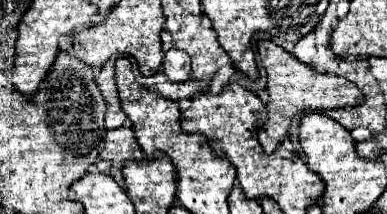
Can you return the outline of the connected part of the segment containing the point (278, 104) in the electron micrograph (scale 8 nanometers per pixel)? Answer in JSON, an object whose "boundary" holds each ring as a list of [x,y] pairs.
{"boundary":[[[260,39],[258,41],[258,55],[262,59],[262,65],[268,73],[268,83],[266,83],[266,91],[270,95],[266,109],[268,109],[268,121],[262,125],[262,129],[258,131],[258,141],[264,147],[266,153],[272,153],[282,137],[288,135],[290,129],[290,121],[294,115],[300,115],[302,111],[320,111],[320,109],[340,109],[340,107],[350,107],[356,103],[362,103],[362,91],[358,87],[354,87],[354,83],[350,83],[344,77],[338,75],[324,75],[318,73],[314,67],[304,65],[302,61],[298,61],[294,55],[290,55],[286,49],[282,49],[280,45],[272,43],[270,39]]]}

